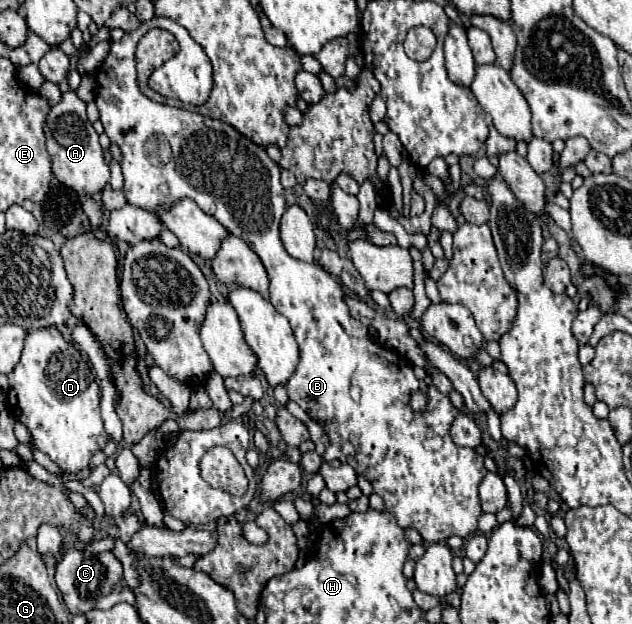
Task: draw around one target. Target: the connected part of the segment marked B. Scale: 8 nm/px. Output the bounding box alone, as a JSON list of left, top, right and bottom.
[95,17,487,543]

